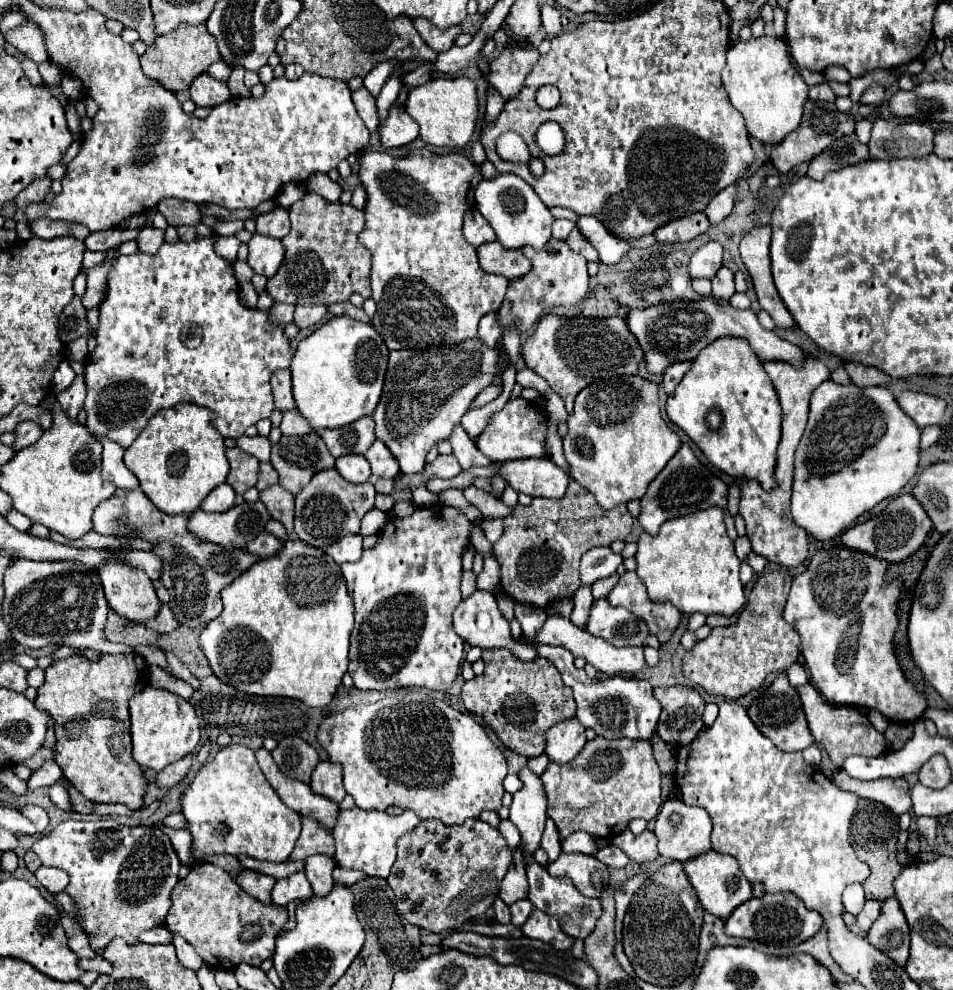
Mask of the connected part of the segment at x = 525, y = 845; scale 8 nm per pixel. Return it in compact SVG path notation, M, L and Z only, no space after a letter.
M527 767L519 773L523 781L523 789L513 795L511 803L511 823L521 833L521 851L525 861L533 859L533 853L539 849L543 827L545 827L545 811L547 797L543 783L537 775L533 775Z

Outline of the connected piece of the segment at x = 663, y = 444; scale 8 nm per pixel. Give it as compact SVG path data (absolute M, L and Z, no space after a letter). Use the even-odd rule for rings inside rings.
M639 375L611 377L585 387L575 399L575 411L569 417L567 425L569 433L563 439L563 447L565 457L571 465L571 477L585 489L589 489L603 509L617 507L631 499L641 499L647 491L647 485L661 473L661 469L681 447L679 435L671 431L661 417L659 385Z

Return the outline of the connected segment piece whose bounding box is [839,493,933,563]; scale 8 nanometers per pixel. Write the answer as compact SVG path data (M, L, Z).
M905 493L905 495L891 499L887 503L887 507L873 519L865 521L865 523L857 523L855 527L847 529L847 533L839 539L839 543L843 547L867 551L869 555L885 559L887 563L897 563L897 561L903 561L905 557L909 557L911 553L915 553L923 545L931 527L933 527L933 523L927 517L925 509L919 505L919 501L915 501L913 495Z

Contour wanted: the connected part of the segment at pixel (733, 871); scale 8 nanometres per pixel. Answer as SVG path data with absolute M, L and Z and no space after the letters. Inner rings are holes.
M707 851L693 859L683 861L683 869L685 869L687 879L691 881L693 889L697 891L697 897L699 897L703 909L715 917L727 919L737 905L741 905L743 901L753 897L751 883L741 875L735 857L729 857L729 855L723 855L717 851Z

